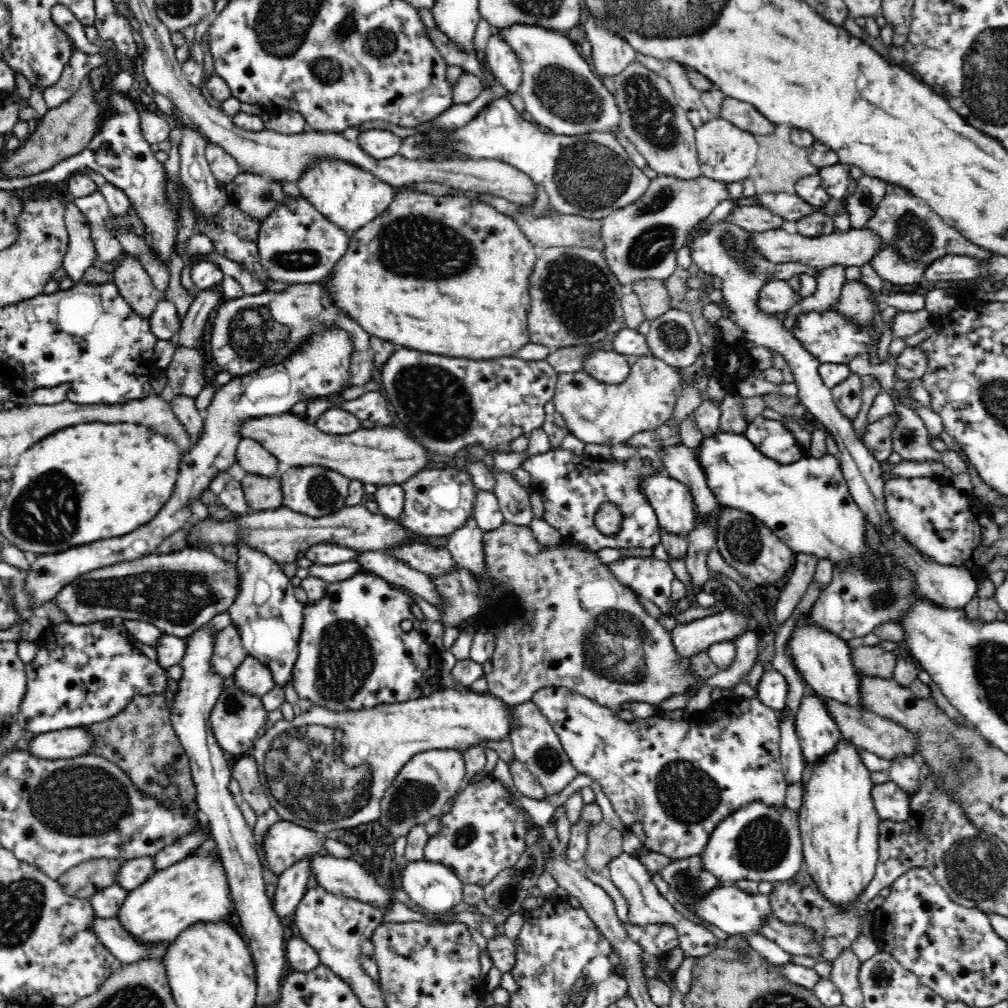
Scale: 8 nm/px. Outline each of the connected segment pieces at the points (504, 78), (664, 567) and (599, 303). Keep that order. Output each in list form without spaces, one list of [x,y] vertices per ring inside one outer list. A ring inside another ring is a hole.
[[[495,33],[486,46],[487,65],[495,76],[496,83],[508,92],[514,94],[520,90],[522,82],[521,64],[510,45],[504,43]]]
[[[628,557],[609,567],[622,584],[658,606],[662,614],[674,613],[677,604],[672,600],[670,583],[676,577],[677,570],[667,562],[654,557]]]
[[[549,246],[539,250],[529,274],[527,290],[526,324],[529,342],[542,344],[550,350],[593,344],[604,341],[608,336],[625,326],[621,298],[625,288],[610,270],[602,250],[580,246]]]

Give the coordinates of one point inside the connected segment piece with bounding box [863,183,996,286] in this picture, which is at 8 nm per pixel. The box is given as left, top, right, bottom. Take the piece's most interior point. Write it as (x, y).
(913, 236)

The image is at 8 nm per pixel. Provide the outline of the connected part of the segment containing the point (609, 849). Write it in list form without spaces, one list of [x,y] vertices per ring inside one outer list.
[[[606,822],[592,823],[586,831],[585,862],[595,872],[607,874],[607,862],[622,850],[622,831]]]

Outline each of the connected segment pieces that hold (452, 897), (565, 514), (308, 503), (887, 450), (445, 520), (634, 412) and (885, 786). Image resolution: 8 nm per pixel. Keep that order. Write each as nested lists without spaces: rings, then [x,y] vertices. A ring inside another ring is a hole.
[[[420,859],[407,862],[403,890],[428,912],[442,914],[463,901],[464,883],[446,865]]]
[[[561,446],[557,449],[548,449],[545,452],[538,453],[536,456],[530,456],[522,464],[522,468],[530,473],[532,478],[532,487],[539,492],[542,497],[543,520],[554,528],[566,541],[577,542],[584,545],[590,551],[598,551],[601,548],[655,548],[660,544],[660,525],[657,520],[657,514],[650,502],[640,491],[640,478],[648,474],[658,474],[653,469],[654,464],[647,459],[643,460],[634,457],[628,461],[616,462],[582,462],[577,459],[572,451],[566,450]],[[602,502],[614,502],[620,506],[622,515],[624,515],[621,532],[614,537],[606,537],[600,534],[594,525],[594,513],[598,512]]]
[[[322,467],[288,468],[281,477],[283,506],[312,519],[320,519],[341,510],[348,496],[350,480]]]
[[[895,413],[885,419],[867,423],[861,434],[861,441],[870,451],[870,455],[878,462],[887,460],[892,452],[890,431],[895,425]]]
[[[454,465],[443,470],[425,469],[401,486],[404,491],[404,510],[396,520],[402,527],[416,535],[447,538],[473,518],[478,489],[464,469],[458,469]]]
[[[652,355],[639,357],[628,376],[618,384],[594,380],[581,370],[558,374],[553,396],[555,412],[564,420],[565,429],[584,444],[614,446],[626,444],[634,434],[654,430],[664,424],[675,410],[679,391],[677,370]]]
[[[894,781],[874,783],[871,788],[871,797],[880,818],[898,821],[910,819],[909,795]]]

